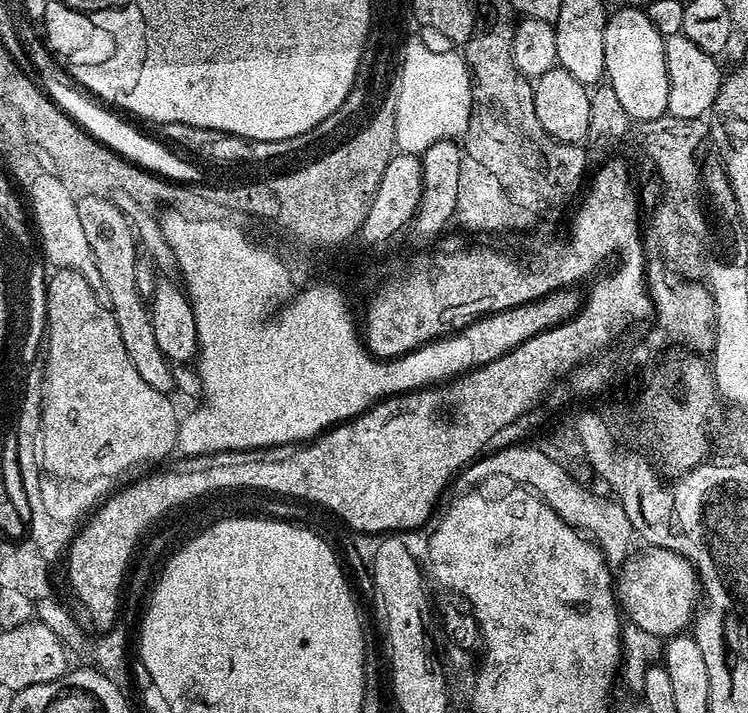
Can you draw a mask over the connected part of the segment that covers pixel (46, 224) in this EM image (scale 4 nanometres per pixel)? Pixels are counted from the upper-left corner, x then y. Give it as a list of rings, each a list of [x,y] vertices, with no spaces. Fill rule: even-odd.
[[[52,173],[46,179],[30,176],[22,188],[26,193],[27,203],[30,205],[31,219],[32,216],[36,219],[36,228],[40,231],[40,244],[44,247],[44,256],[52,263],[51,267],[74,270],[78,274],[82,274],[82,278],[86,278],[86,282],[90,282],[90,286],[95,292],[103,293],[104,286],[102,277],[98,274],[98,262],[95,261],[94,250],[90,248],[90,243],[86,242],[85,231],[82,230],[81,219],[78,218],[77,197],[74,193],[68,190],[58,178],[54,178]]]

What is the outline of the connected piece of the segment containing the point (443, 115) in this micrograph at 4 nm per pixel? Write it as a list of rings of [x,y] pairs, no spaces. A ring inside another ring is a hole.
[[[412,44],[408,48],[408,64],[404,64],[402,69],[402,82],[400,83],[400,116],[396,116],[396,132],[400,132],[400,144],[404,148],[414,148],[419,154],[422,154],[434,142],[439,140],[456,140],[463,137],[468,130],[470,114],[472,113],[472,73],[468,71],[468,64],[462,56],[456,60],[456,56],[432,56],[432,52],[424,52],[421,44]]]

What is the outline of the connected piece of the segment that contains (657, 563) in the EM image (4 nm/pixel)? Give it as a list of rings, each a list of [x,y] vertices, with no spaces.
[[[651,546],[641,549],[637,556],[629,555],[618,568],[614,587],[623,615],[631,623],[642,626],[642,630],[651,636],[671,638],[681,635],[687,629],[684,627],[693,623],[698,612],[702,600],[702,581],[692,563],[674,550]]]

